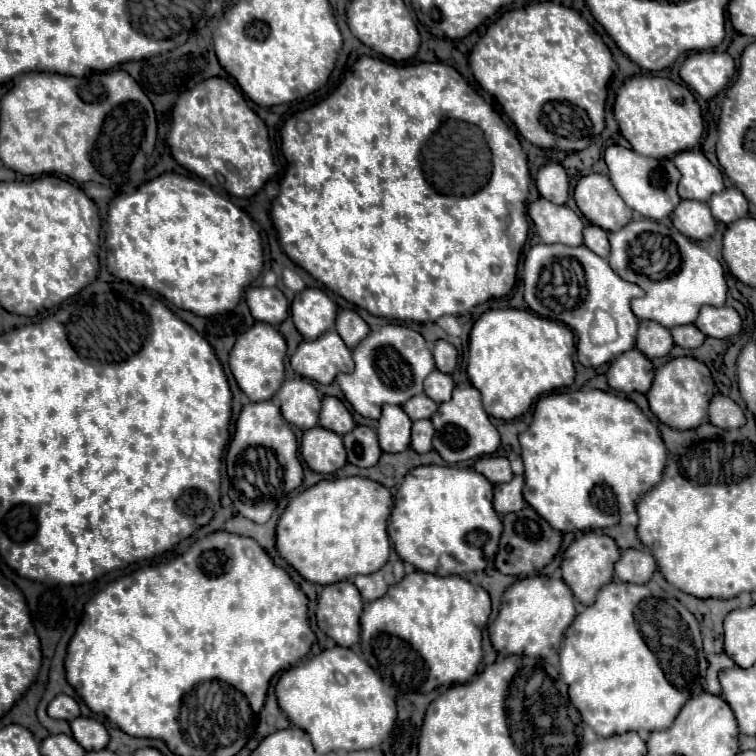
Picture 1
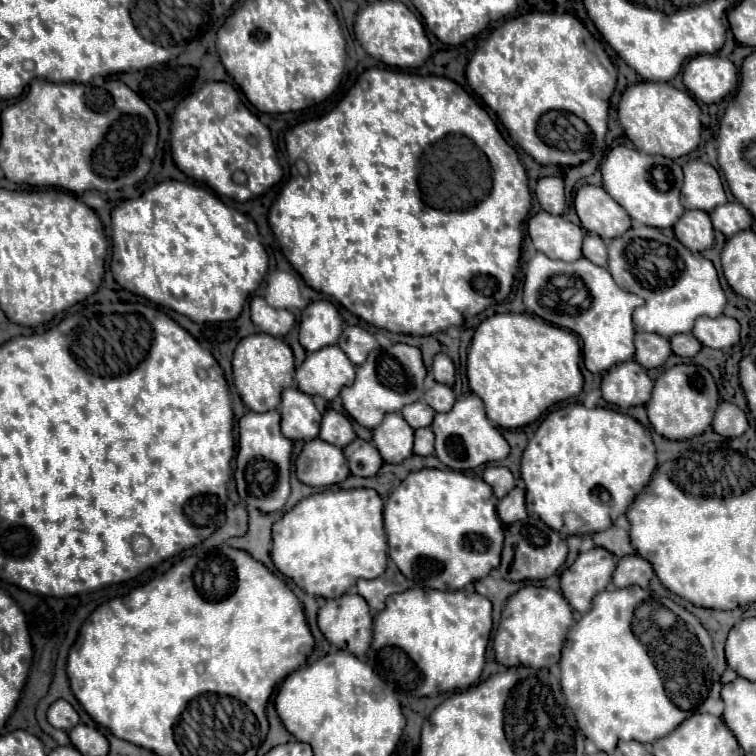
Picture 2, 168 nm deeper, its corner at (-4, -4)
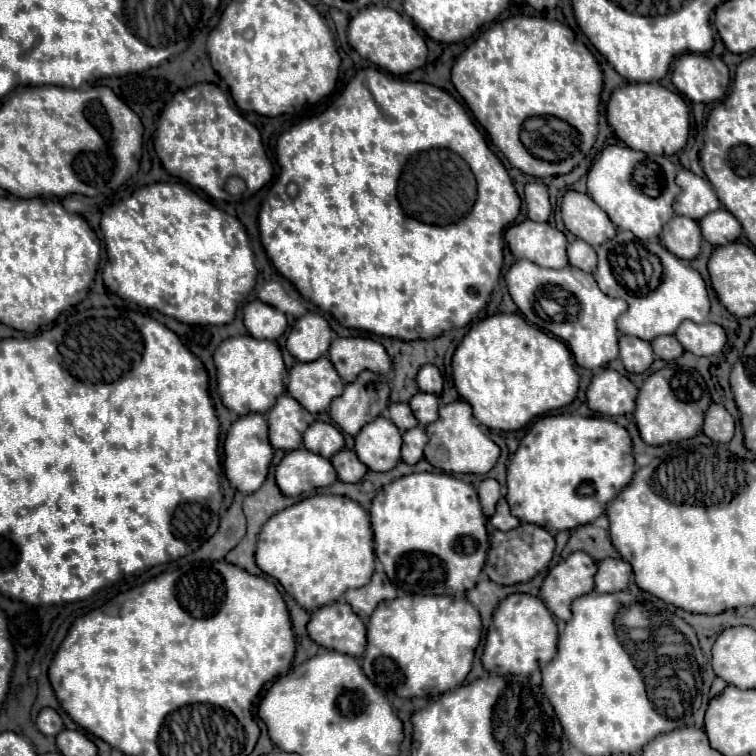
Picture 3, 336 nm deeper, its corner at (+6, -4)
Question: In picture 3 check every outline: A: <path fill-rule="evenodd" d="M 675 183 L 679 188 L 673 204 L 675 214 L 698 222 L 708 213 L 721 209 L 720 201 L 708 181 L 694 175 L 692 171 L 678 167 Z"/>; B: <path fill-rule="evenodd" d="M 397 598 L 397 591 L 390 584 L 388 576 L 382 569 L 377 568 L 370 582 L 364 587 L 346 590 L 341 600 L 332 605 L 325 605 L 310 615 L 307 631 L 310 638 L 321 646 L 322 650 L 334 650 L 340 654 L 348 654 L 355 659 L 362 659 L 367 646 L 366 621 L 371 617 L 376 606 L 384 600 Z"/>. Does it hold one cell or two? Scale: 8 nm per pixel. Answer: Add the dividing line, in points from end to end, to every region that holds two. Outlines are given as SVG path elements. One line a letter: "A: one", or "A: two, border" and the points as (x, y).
A: one
B: two, border (342, 598), (353, 611), (365, 621)

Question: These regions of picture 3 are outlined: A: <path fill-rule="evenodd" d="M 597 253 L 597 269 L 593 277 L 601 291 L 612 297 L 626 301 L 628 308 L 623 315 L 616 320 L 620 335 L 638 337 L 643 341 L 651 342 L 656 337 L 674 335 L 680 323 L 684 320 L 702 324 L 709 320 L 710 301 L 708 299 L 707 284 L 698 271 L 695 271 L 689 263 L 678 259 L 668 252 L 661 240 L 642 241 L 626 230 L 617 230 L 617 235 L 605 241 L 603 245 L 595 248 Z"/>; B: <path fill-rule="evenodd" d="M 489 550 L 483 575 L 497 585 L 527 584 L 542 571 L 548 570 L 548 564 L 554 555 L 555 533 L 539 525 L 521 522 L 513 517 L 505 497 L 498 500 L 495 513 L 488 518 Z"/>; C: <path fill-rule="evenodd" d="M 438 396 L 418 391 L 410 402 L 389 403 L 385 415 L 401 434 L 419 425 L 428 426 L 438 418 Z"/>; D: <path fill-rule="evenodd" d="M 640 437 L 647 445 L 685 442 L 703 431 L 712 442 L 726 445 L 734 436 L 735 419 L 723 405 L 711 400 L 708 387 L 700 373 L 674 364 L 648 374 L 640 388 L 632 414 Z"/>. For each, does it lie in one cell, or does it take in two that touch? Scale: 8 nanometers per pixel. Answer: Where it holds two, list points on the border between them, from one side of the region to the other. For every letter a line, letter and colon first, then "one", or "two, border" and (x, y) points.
A: one
B: two, border (520, 521), (514, 528), (509, 530), (490, 529)
C: two, border (409, 402), (408, 407), (420, 424)
D: two, border (712, 401), (704, 413), (702, 430)

